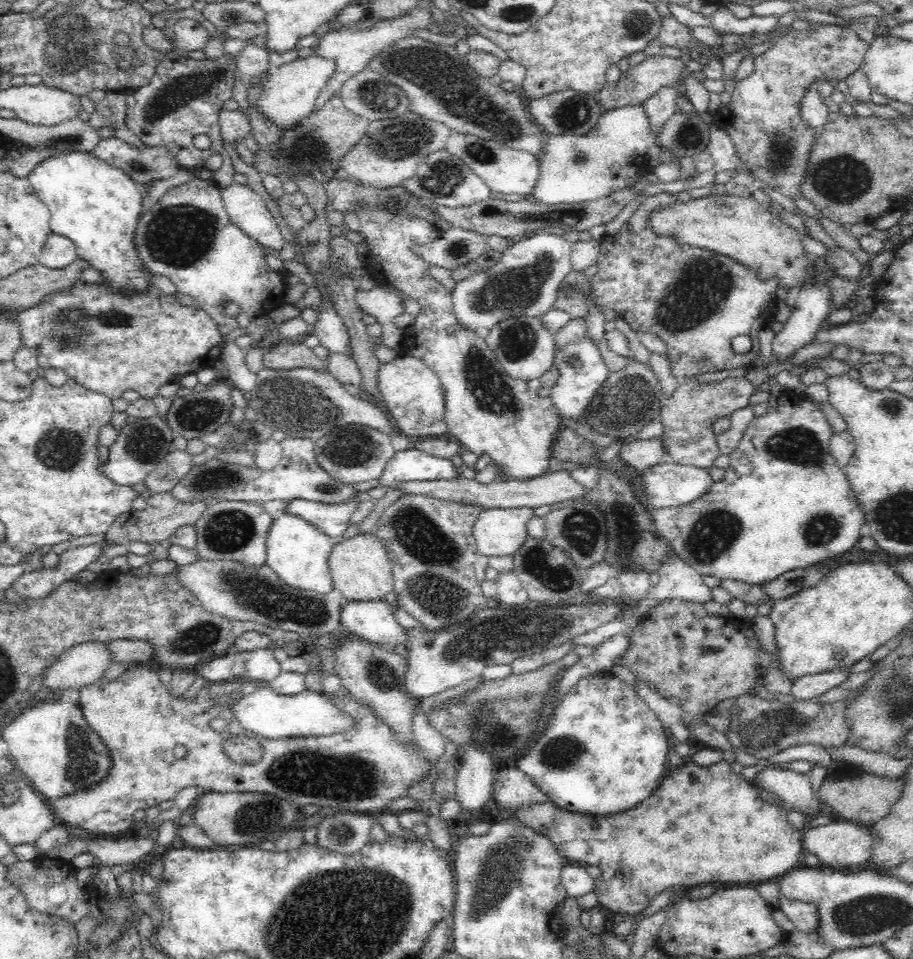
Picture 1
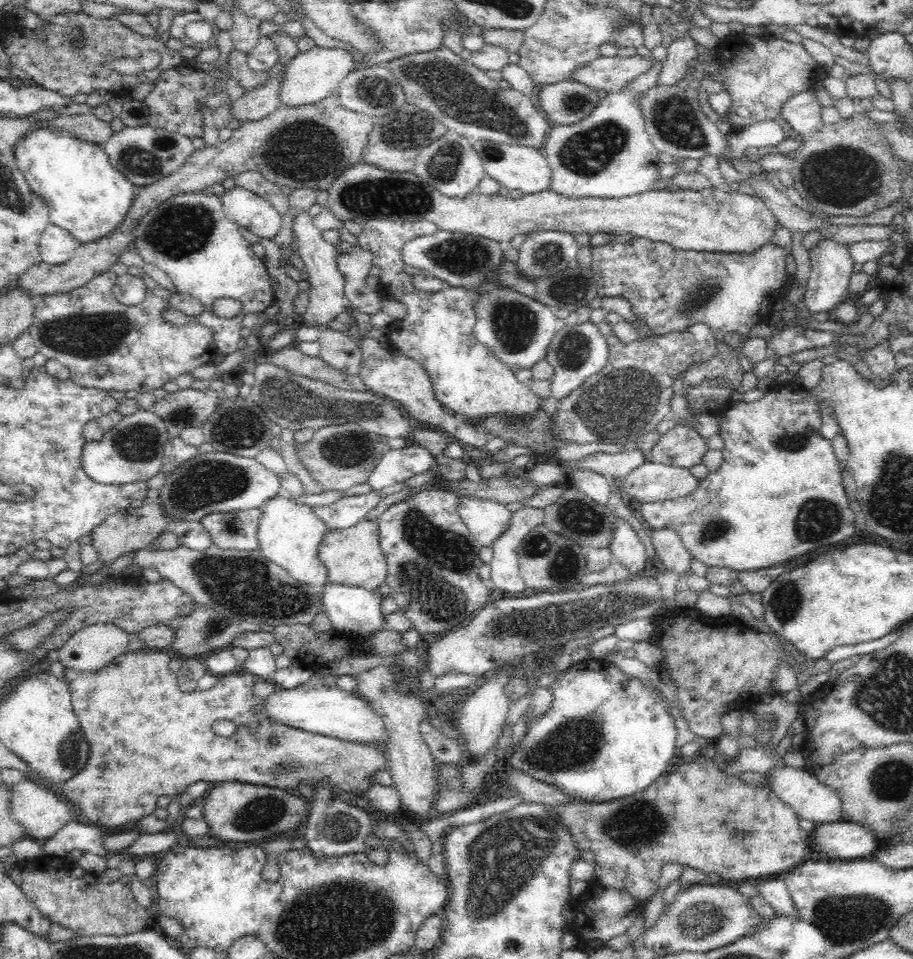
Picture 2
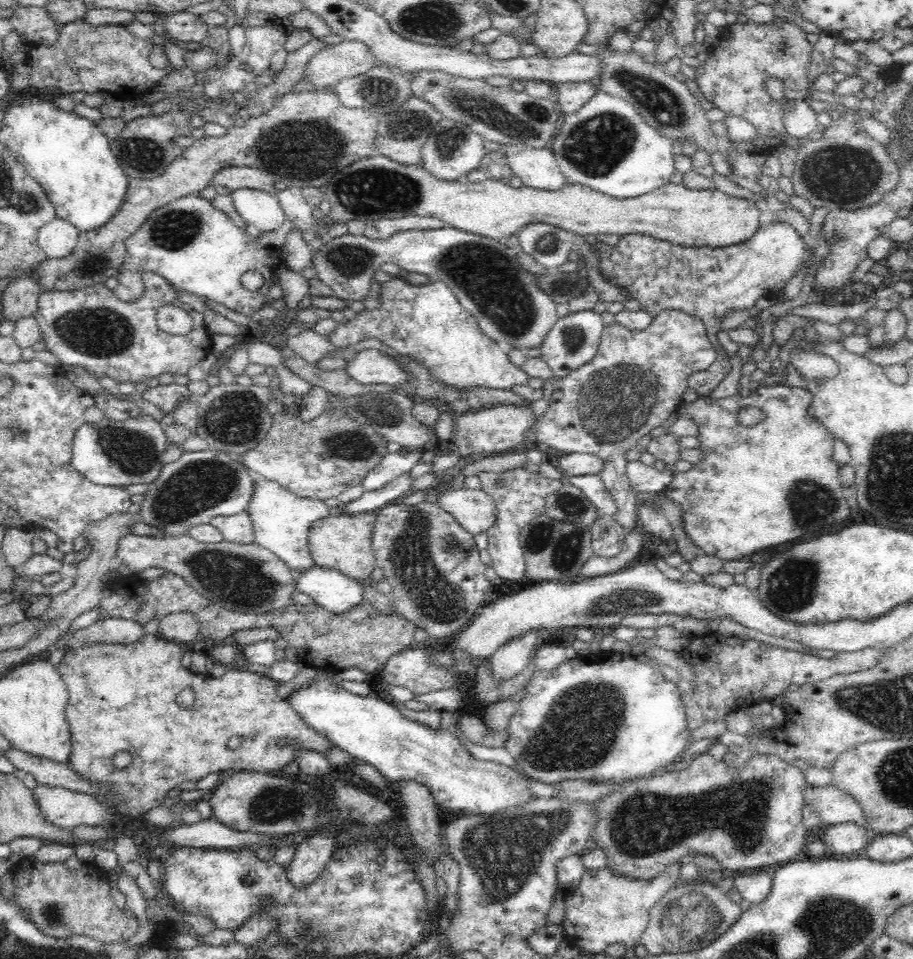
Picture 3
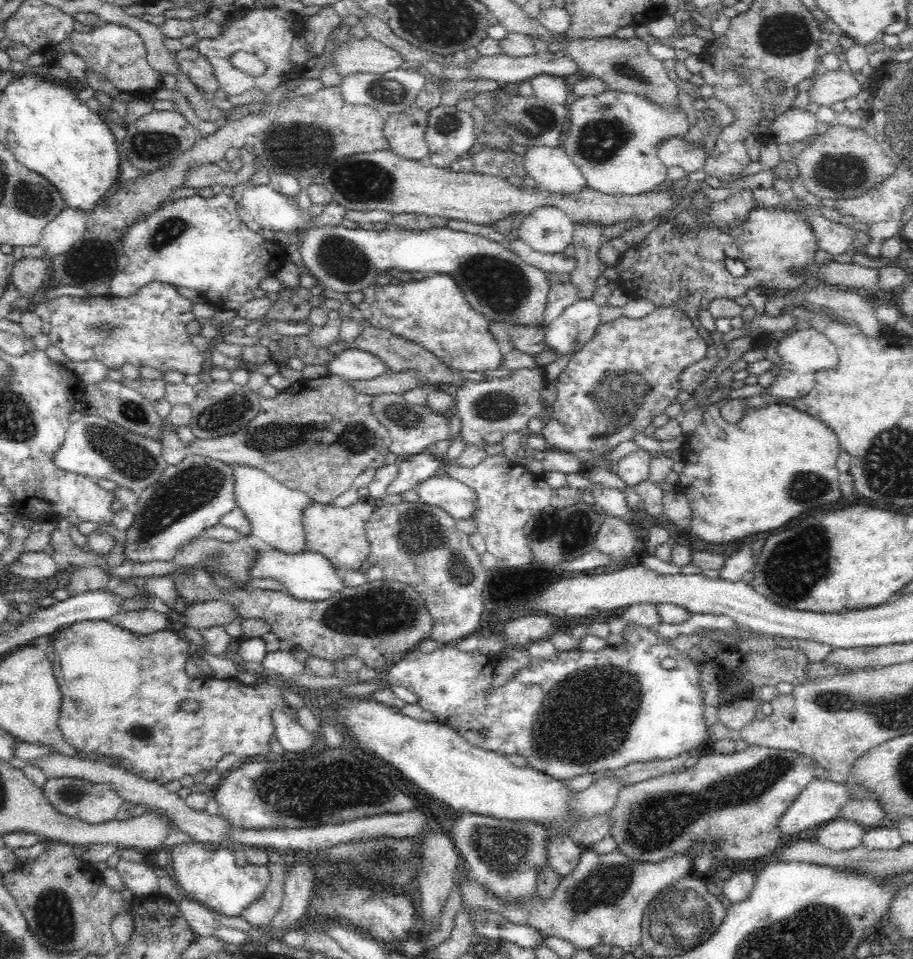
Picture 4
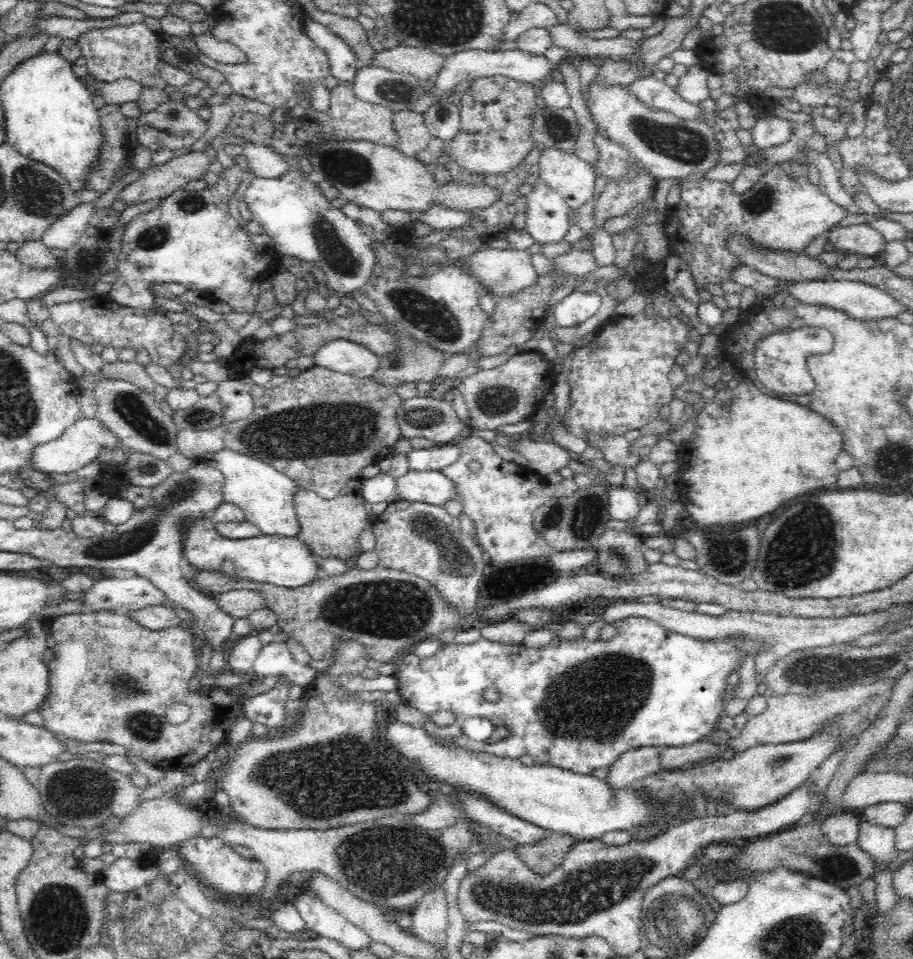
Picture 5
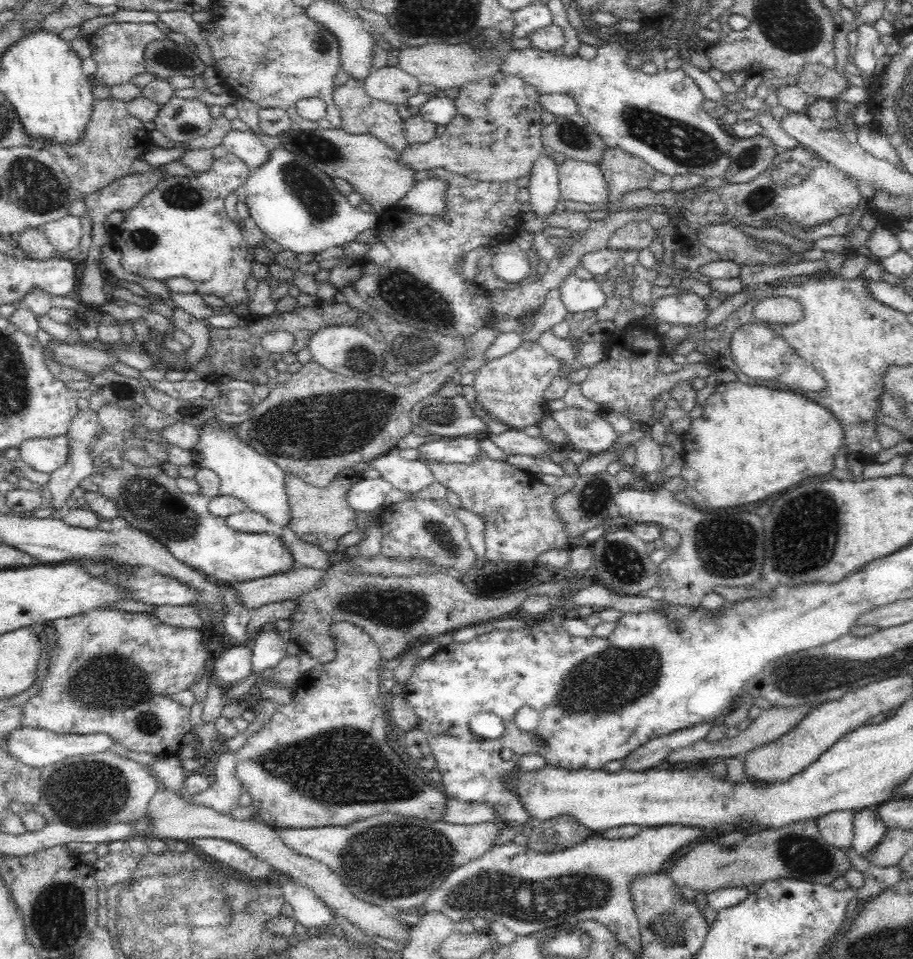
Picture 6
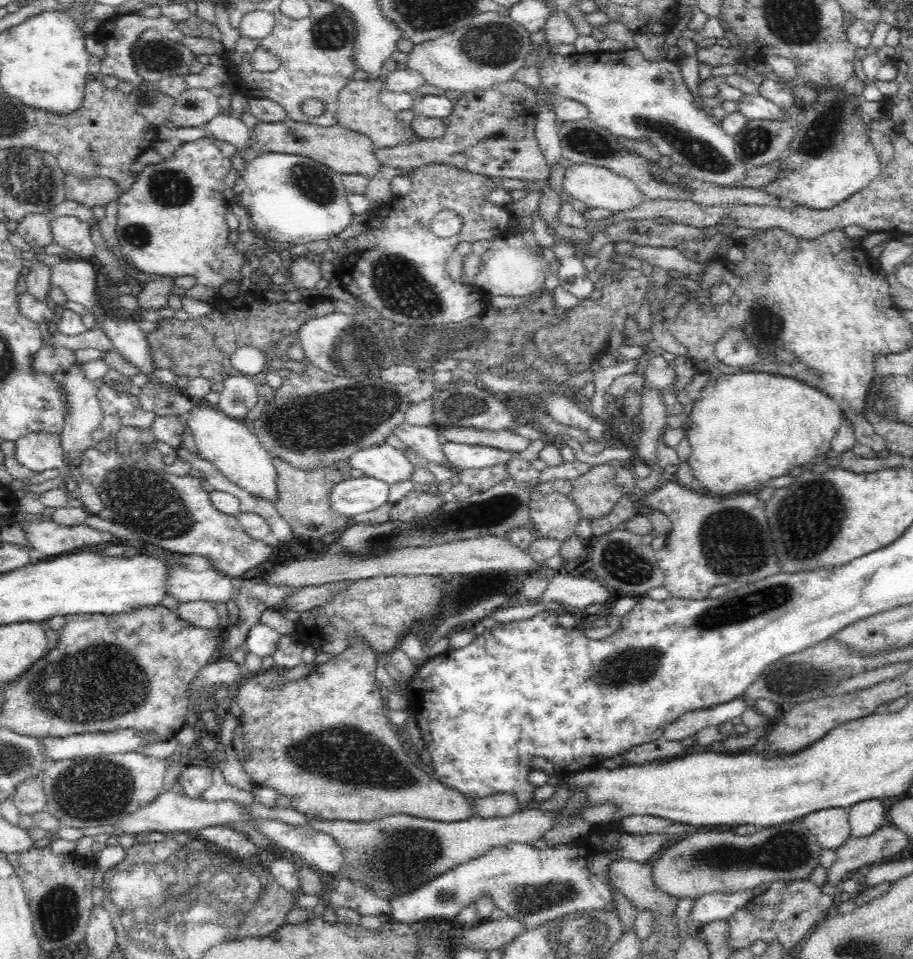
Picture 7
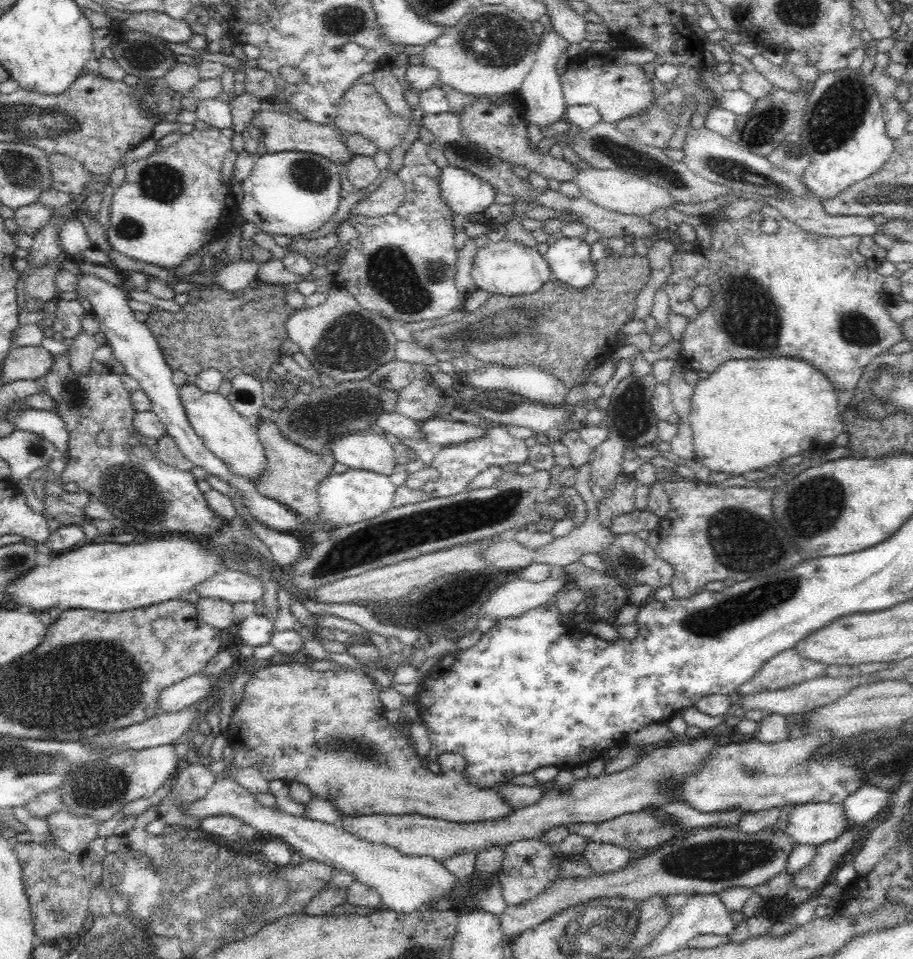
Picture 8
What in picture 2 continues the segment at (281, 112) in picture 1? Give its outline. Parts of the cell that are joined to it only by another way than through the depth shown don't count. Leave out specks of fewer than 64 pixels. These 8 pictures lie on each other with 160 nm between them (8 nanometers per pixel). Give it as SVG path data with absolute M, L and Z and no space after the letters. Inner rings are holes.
M314 45L314 48L299 52L288 62L285 75L280 87L280 102L288 106L302 106L320 102L331 93L336 93L342 79L350 74L355 64L350 51L344 48L322 48Z

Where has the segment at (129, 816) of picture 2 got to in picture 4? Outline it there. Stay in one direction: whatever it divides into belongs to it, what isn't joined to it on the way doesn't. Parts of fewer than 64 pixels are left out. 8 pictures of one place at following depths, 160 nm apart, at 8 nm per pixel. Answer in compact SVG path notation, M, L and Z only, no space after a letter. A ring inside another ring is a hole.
M110 620L81 621L54 632L51 643L55 649L50 658L62 693L56 723L66 742L79 750L83 757L86 752L117 756L125 762L122 767L158 784L165 785L186 774L198 774L200 770L209 773L227 752L236 753L238 759L272 755L268 742L275 734L270 710L281 709L295 714L295 708L282 697L276 681L260 679L258 688L237 678L202 676L200 682L192 681L184 670L187 658L192 655L192 643L180 632L166 629L152 634L136 634ZM188 698L200 702L198 712L178 712L180 702Z

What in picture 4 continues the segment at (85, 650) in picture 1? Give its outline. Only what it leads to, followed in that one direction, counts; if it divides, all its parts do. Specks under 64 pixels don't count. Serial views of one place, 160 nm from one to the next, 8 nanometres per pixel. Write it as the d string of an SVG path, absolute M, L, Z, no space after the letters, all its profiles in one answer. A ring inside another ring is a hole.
M152 609L121 612L110 621L136 634L152 634L168 628L167 614L155 612Z

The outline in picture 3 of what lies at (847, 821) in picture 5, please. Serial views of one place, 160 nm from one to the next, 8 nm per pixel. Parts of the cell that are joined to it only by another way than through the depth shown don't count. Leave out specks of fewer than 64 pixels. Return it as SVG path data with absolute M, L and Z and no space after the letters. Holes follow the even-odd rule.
M855 823L830 825L822 836L829 854L858 854L866 849L871 837L867 827Z

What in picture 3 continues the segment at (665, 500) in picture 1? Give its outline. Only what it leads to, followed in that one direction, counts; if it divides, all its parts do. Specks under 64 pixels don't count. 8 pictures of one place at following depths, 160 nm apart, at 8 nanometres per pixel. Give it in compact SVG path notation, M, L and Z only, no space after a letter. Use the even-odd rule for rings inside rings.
M640 460L628 461L626 471L630 487L635 492L662 492L672 483L674 476L668 470L660 472L652 465L646 466Z

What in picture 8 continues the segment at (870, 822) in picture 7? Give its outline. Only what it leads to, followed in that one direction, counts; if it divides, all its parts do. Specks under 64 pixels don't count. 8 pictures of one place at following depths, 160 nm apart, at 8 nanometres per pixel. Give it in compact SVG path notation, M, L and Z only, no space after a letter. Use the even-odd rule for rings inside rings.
M864 784L858 787L850 796L843 800L845 817L851 825L855 825L857 830L864 830L869 822L890 806L889 790L884 790L879 786Z

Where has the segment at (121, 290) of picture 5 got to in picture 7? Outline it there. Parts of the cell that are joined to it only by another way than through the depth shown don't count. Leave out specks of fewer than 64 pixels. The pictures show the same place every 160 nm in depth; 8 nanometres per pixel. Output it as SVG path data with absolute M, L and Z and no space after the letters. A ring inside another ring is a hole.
M210 133L206 134L203 138L195 139L194 141L187 141L176 144L176 150L170 158L164 158L161 162L156 164L150 164L142 167L138 174L134 178L134 182L130 187L130 190L122 192L117 198L117 224L115 227L115 235L121 246L121 252L124 256L132 260L132 264L137 270L151 275L170 276L176 278L177 276L195 276L197 283L208 288L214 288L218 292L221 284L224 284L226 280L240 280L240 266L242 266L242 254L234 245L228 245L228 226L224 221L224 214L229 210L230 204L224 197L224 176L228 173L228 170L233 169L231 160L228 159L220 148L217 147L211 138L214 138Z

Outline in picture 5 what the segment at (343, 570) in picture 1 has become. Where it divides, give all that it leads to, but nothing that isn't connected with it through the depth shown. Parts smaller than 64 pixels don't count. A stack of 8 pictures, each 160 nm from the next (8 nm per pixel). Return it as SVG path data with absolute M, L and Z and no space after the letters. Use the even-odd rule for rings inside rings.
M359 478L348 480L336 498L322 498L318 493L301 487L296 488L293 503L300 530L294 537L302 541L314 556L334 556L352 562L360 552L358 536L362 528L367 526L371 516L369 506L361 495L361 485L362 481Z

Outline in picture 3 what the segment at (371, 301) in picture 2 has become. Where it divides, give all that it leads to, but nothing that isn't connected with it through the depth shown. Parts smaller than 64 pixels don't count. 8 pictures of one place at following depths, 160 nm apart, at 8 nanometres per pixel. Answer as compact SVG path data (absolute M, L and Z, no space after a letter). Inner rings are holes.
M453 226L400 230L388 238L345 233L323 241L319 250L313 252L312 267L316 278L346 302L362 301L369 296L376 271L386 262L397 264L400 269L425 274L432 282L444 281L461 305L478 321L484 335L504 348L533 351L542 345L558 315L553 298L542 290L538 276L522 267L519 252L522 252L520 245L508 247L504 241Z

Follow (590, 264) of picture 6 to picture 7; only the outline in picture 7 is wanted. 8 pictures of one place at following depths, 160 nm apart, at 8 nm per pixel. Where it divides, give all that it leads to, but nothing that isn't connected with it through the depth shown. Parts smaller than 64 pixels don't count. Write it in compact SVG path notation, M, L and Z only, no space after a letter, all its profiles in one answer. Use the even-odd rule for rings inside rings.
M637 246L629 254L638 260L648 262L648 264L659 266L667 272L676 270L685 275L698 274L706 268L703 262L688 260L676 247Z

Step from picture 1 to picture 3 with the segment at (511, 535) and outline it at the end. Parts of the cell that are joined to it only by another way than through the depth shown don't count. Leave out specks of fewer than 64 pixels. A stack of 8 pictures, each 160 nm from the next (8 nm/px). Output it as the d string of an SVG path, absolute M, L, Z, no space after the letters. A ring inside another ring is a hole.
M448 482L436 486L436 503L450 513L471 535L494 524L494 499L482 490L452 490Z

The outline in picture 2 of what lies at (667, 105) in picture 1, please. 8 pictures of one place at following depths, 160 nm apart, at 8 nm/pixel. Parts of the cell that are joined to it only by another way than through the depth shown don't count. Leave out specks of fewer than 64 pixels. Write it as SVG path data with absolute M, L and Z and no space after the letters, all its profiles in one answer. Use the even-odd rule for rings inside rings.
M689 30L670 43L667 47L667 56L663 61L662 70L659 72L659 76L656 76L657 84L672 86L680 78L690 77L687 62L698 55L696 52L697 34L696 30Z

